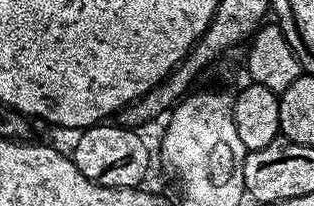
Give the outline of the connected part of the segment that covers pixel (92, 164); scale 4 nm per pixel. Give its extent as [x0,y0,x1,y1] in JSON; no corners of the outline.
[71,123,149,189]

